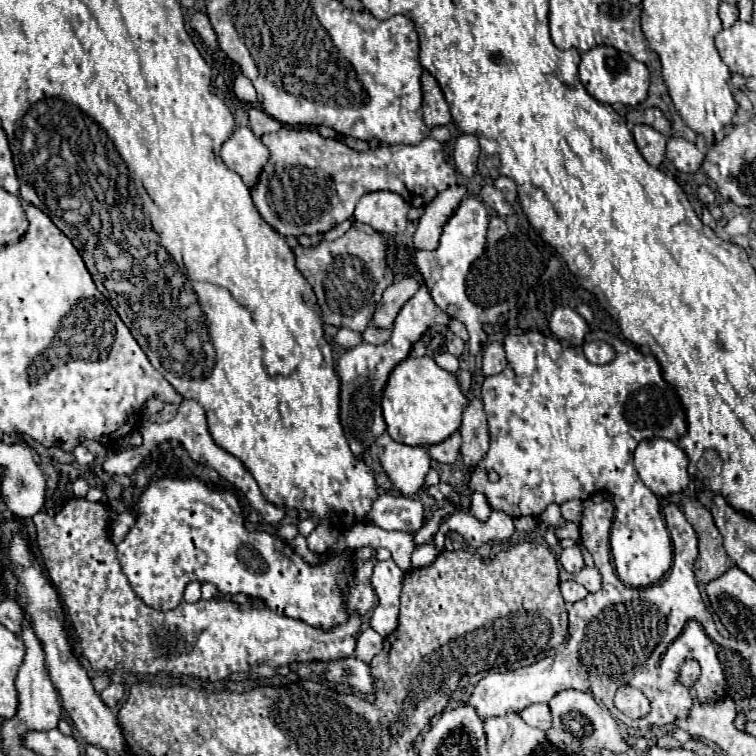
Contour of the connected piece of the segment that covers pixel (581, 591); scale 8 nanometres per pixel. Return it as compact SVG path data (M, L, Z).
M566 580L566 582L560 582L560 592L562 592L562 598L566 600L566 602L570 602L570 604L574 604L576 600L582 600L582 598L586 598L586 588L584 586L580 586L580 584L576 584L574 580Z

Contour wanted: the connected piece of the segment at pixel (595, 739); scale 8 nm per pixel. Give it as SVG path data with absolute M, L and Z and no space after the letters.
M564 690L558 692L550 702L550 714L552 714L552 728L556 730L558 738L566 744L572 746L572 742L576 744L576 748L588 748L588 750L602 750L608 748L612 752L626 752L628 744L626 744L626 736L620 730L620 724L612 718L610 710L600 706L590 692L580 692L580 690Z

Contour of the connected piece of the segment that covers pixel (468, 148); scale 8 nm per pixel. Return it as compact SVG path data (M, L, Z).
M462 134L456 144L454 144L454 162L456 168L460 170L460 174L472 178L474 174L478 174L478 154L480 154L480 146L476 136L472 134Z

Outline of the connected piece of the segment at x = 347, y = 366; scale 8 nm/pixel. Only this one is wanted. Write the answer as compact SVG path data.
M420 286L420 290L402 306L402 310L396 316L392 338L384 346L370 346L370 344L358 344L356 348L344 352L338 360L338 376L340 376L340 424L344 428L346 440L350 444L352 454L356 460L362 460L362 454L374 444L374 440L386 430L384 418L382 418L382 390L386 386L386 380L392 372L392 368L408 358L414 342L432 326L432 324L448 324L450 316L442 312L426 286Z

